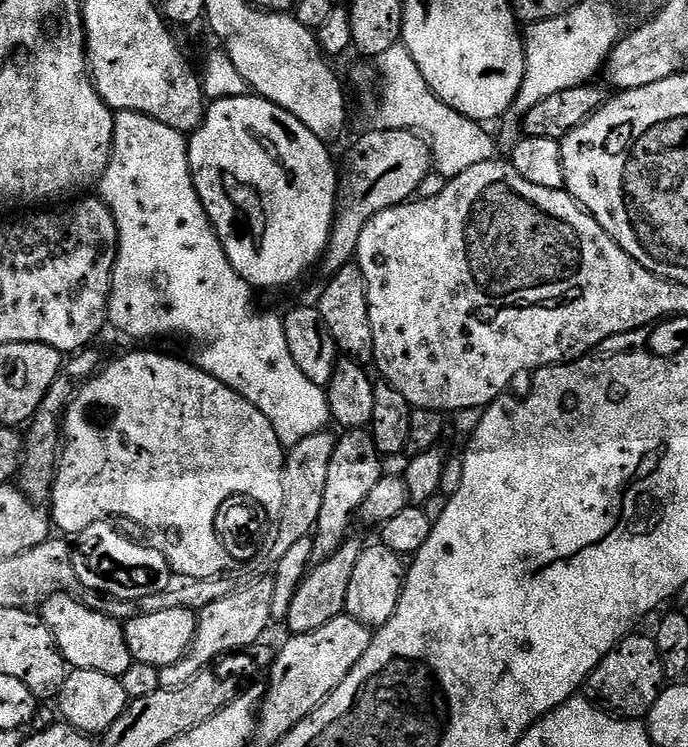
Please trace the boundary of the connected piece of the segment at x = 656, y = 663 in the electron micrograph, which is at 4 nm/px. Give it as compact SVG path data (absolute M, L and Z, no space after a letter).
M636 635L625 636L613 652L606 654L604 661L588 675L586 681L587 699L626 720L647 717L666 684L655 639L651 635Z

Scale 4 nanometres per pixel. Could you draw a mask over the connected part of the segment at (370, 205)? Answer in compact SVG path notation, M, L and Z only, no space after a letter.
M371 130L348 152L344 160L344 168L339 169L338 183L336 186L336 213L332 219L332 233L328 235L328 247L322 257L322 265L328 274L335 274L342 268L347 268L353 263L358 242L362 238L362 230L371 220L389 210L396 210L403 200L411 201L420 183L424 180L428 168L430 172L430 149L421 137L412 132L386 132Z

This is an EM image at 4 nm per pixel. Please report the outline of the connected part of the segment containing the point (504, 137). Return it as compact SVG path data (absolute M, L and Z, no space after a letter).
M568 13L560 15L558 19L541 20L531 23L525 31L524 42L524 74L522 86L519 88L518 94L515 96L514 102L504 112L500 119L500 132L498 131L497 139L497 155L499 157L510 158L517 148L518 142L522 138L521 124L524 121L525 115L540 104L544 99L558 95L568 89L574 89L578 86L587 85L598 70L601 68L604 61L609 59L609 54L604 48L604 34L594 30L594 28L584 28L582 18L578 18L578 14Z

